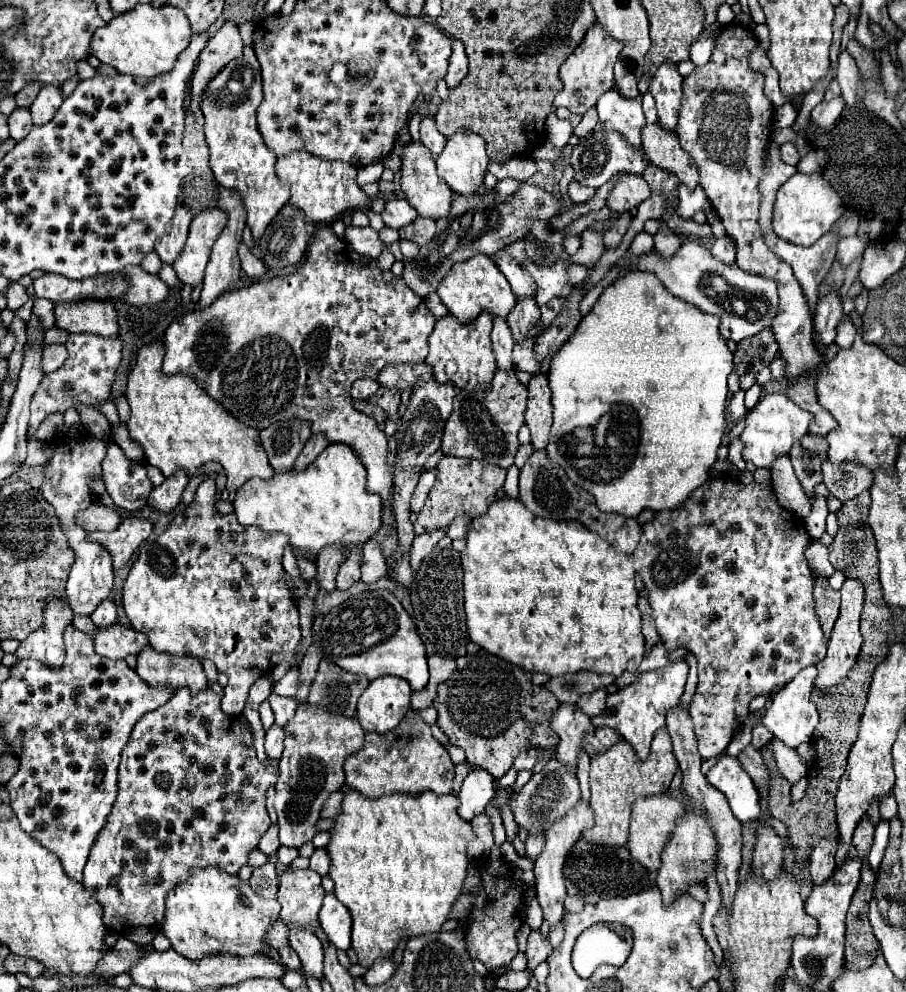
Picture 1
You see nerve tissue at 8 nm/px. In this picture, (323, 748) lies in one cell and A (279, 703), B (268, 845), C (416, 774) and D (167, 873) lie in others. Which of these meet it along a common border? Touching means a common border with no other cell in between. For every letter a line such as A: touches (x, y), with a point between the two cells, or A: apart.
A: touches (291, 717)
B: touches (278, 835)
C: touches (350, 756)
D: touches (278, 773)

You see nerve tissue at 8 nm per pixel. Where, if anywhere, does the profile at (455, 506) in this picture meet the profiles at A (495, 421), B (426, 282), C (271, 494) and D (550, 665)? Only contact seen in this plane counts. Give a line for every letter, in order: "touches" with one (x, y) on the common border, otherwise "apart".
A: touches (476, 458)
B: apart
C: apart
D: touches (484, 512)

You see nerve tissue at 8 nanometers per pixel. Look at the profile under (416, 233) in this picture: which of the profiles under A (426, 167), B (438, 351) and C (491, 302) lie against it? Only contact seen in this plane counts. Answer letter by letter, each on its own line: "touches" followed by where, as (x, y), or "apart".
A: touches (427, 217)
B: apart
C: apart

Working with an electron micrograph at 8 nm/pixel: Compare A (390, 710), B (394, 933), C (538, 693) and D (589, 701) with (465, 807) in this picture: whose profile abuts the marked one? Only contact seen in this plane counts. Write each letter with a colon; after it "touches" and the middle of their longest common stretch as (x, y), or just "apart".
A: apart
B: touches (458, 812)
C: touches (486, 771)
D: apart

